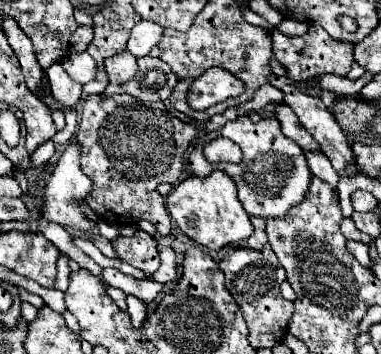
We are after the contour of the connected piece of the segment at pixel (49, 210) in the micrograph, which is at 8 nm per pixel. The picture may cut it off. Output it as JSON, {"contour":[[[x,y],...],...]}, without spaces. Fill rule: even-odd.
{"contour":[[[71,143],[65,153],[61,155],[59,163],[55,165],[47,185],[45,185],[45,197],[43,197],[43,205],[41,205],[41,215],[45,221],[49,223],[59,223],[65,229],[77,229],[77,231],[91,231],[95,227],[95,221],[87,219],[83,215],[83,211],[79,209],[79,201],[83,201],[93,189],[93,181],[83,175],[83,171],[79,169],[79,145]]]}

